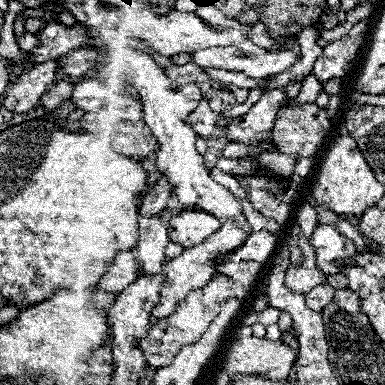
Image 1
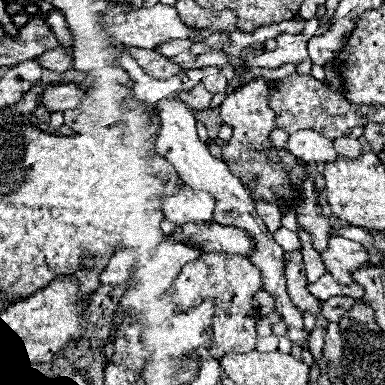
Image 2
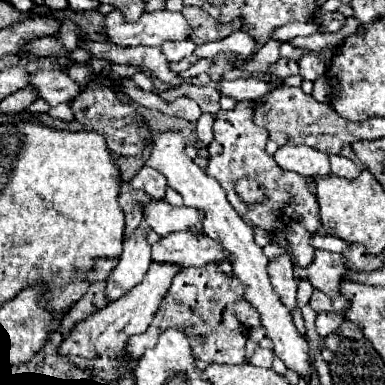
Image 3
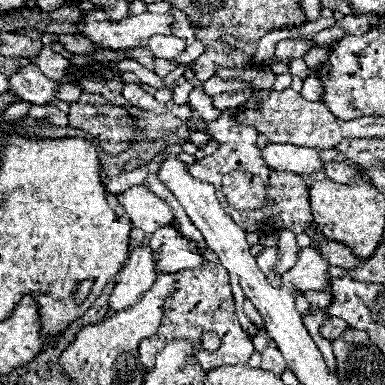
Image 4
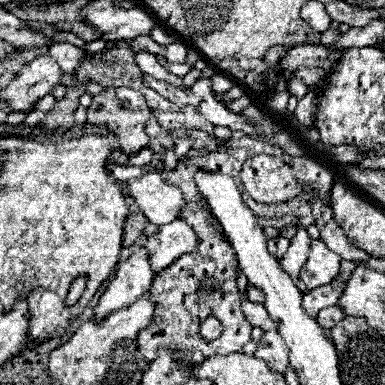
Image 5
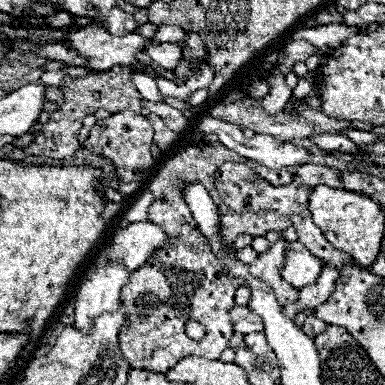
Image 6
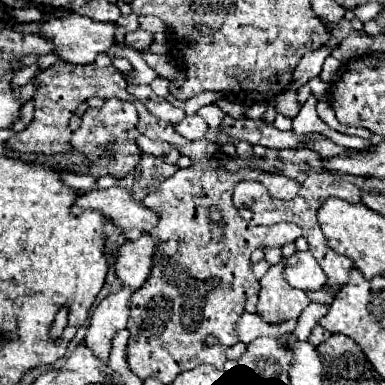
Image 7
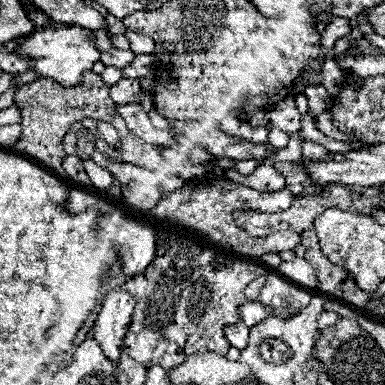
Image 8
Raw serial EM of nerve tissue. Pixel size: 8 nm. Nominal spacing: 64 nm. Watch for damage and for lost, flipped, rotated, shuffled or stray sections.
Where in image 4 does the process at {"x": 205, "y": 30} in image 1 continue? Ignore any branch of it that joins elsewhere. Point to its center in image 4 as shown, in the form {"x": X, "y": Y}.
{"x": 129, "y": 32}

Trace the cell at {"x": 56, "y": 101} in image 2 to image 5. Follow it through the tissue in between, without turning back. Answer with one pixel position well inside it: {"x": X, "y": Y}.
{"x": 32, "y": 83}

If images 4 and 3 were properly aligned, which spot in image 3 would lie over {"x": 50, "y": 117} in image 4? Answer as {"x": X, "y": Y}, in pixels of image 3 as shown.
{"x": 58, "y": 120}

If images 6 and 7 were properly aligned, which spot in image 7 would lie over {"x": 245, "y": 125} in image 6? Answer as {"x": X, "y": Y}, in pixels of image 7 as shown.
{"x": 259, "y": 137}

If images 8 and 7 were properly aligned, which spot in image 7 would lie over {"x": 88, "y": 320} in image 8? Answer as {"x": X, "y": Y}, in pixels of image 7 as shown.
{"x": 81, "y": 334}

